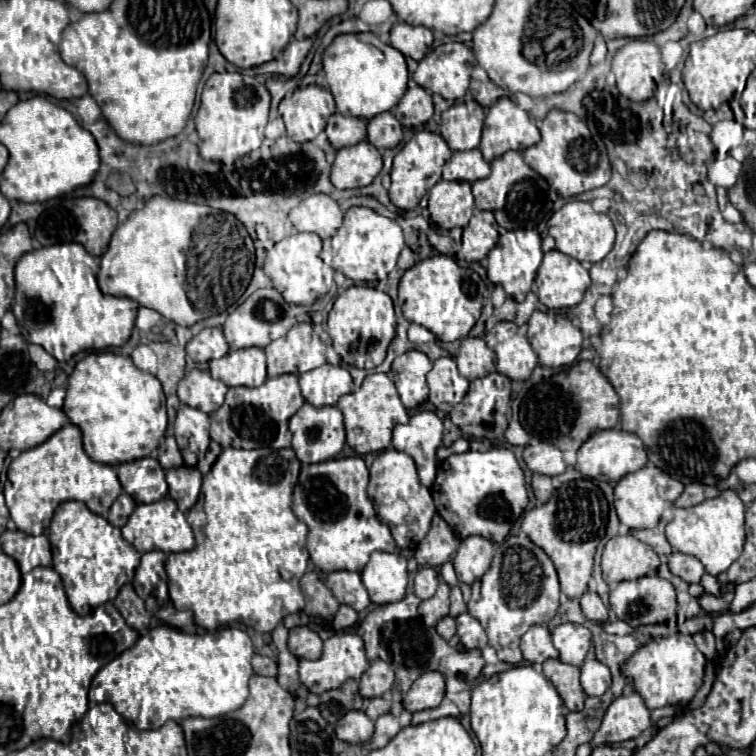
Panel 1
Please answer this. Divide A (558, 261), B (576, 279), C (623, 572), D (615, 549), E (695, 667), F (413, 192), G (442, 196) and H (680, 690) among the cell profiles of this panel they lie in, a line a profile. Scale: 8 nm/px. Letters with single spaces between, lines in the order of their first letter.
A B
C D
E H
F
G

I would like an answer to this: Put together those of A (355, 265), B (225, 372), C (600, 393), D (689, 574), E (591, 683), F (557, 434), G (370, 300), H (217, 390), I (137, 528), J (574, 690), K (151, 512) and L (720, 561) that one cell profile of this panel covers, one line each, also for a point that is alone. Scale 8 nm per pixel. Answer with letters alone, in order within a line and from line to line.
A
B
C F
D
E
G
H
I K
J
L

